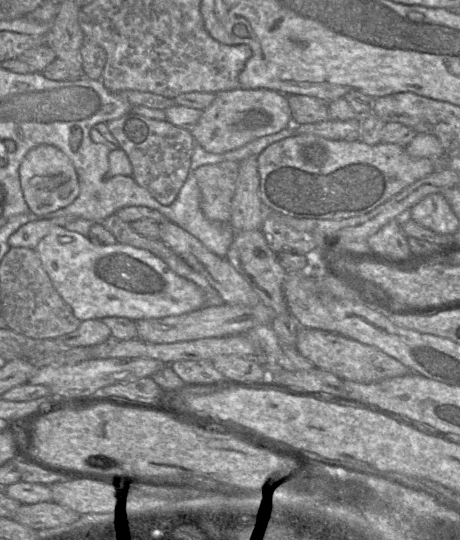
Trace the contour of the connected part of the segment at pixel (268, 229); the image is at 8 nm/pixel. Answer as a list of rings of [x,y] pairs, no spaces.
[[[272,215],[264,218],[261,230],[274,253],[292,251],[306,255],[315,249],[315,243],[306,235],[287,226]]]

